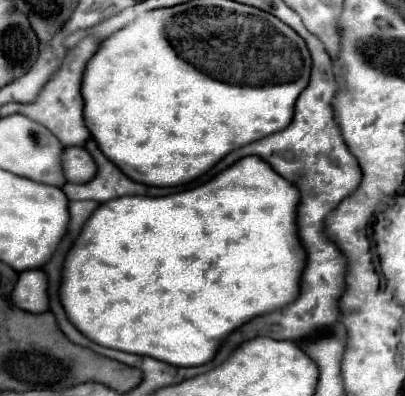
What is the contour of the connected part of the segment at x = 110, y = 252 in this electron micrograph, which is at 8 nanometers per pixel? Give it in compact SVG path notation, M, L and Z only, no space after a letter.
M246 156L238 160L234 166L216 174L206 184L200 184L196 188L162 198L150 198L150 196L116 198L116 202L106 202L104 206L98 206L98 210L86 220L82 234L78 236L76 244L72 246L64 262L60 302L68 314L68 320L76 322L76 326L80 326L80 332L88 336L92 342L102 344L106 348L116 348L140 356L152 356L172 366L200 366L210 362L218 346L236 328L244 326L256 316L276 312L292 304L300 296L300 276L306 266L306 250L304 246L300 246L302 242L296 236L298 204L300 204L300 190L296 190L292 182L280 178L280 174L276 174L276 170L272 170L272 166L268 166L268 162L264 162L260 156Z

